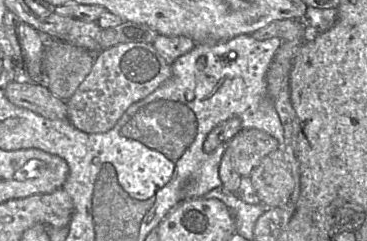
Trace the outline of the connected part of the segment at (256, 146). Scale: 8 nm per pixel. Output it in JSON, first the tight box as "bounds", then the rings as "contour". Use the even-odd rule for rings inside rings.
{"bounds":[227,128,280,177],"contour":[[[250,128],[242,129],[227,143],[234,169],[242,177],[248,177],[261,160],[280,147],[270,134]]]}

